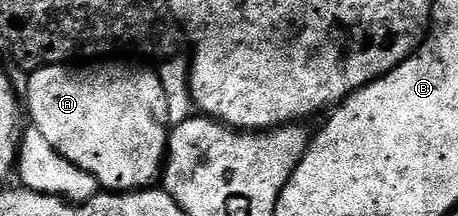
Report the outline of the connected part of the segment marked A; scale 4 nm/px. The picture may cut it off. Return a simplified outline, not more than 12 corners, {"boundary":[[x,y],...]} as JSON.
{"boundary":[[123,59],[40,65],[25,113],[129,193],[167,156],[165,87]]}

